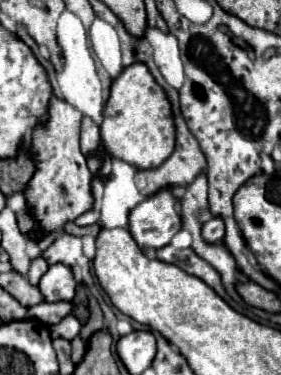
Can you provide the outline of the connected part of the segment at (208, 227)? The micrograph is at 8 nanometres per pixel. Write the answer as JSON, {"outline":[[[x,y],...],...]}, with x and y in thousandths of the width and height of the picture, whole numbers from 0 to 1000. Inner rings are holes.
{"outline":[[[758,579],[758,584],[744,584],[722,600],[722,632],[730,632],[730,643],[744,643],[744,648],[786,643],[794,627],[801,627],[801,600],[794,600],[786,579]]]}

